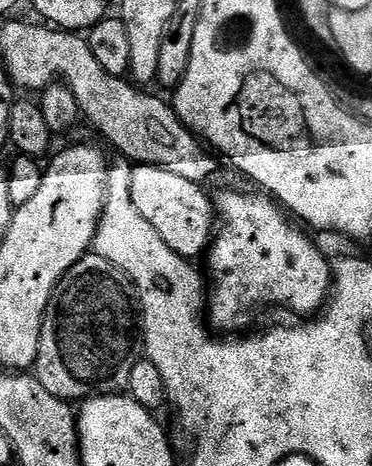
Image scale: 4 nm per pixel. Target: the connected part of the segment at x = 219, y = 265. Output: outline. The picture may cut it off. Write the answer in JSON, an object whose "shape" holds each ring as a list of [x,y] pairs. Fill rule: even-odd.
{"shape":[[[226,189],[219,195],[219,197],[216,197],[216,213],[220,218],[220,232],[213,238],[205,261],[207,260],[206,265],[210,268],[210,277],[208,273],[208,325],[211,330],[217,331],[222,335],[241,334],[243,332],[241,329],[246,325],[246,309],[252,308],[253,305],[283,305],[284,308],[291,309],[294,313],[310,313],[306,315],[314,315],[327,304],[328,298],[332,293],[331,262],[329,260],[326,262],[325,255],[301,233],[303,230],[299,228],[299,226],[295,224],[295,222],[291,220],[291,218],[287,216],[287,214],[283,212],[283,210],[279,208],[269,196],[263,195],[258,191],[253,192],[254,193],[241,193],[238,189]]]}

